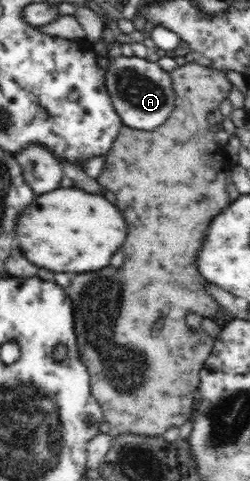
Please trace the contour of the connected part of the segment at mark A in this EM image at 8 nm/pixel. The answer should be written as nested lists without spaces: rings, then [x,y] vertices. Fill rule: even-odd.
[[[118,53],[111,55],[108,67],[105,68],[105,85],[109,90],[115,112],[121,116],[123,124],[132,129],[157,130],[168,121],[175,109],[175,92],[170,72],[165,72],[157,62],[134,55],[131,57]]]

